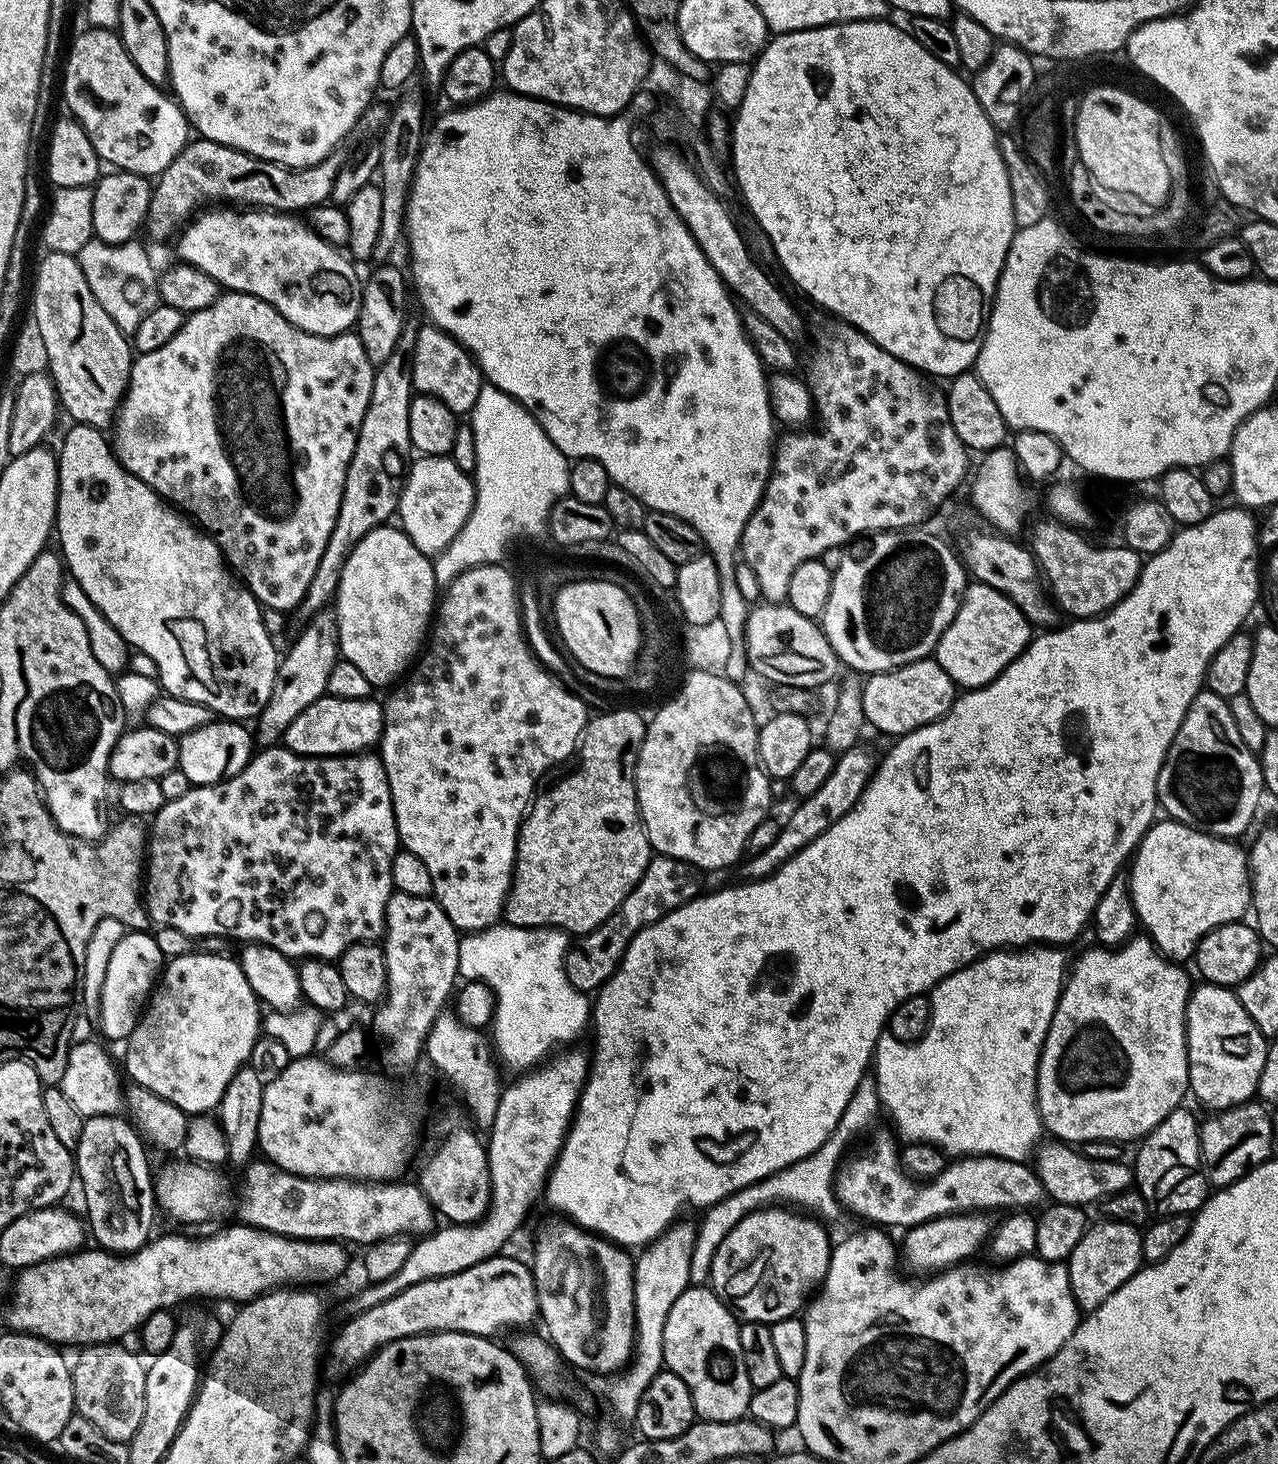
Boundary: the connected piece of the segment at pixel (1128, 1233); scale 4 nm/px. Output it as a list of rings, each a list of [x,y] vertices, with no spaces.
[[[1104,1218],[1101,1221],[1101,1224],[1093,1223],[1089,1227],[1082,1242],[1074,1246],[1066,1261],[1076,1306],[1084,1314],[1102,1306],[1102,1302],[1106,1302],[1106,1298],[1110,1298],[1118,1286],[1122,1286],[1142,1267],[1141,1229],[1117,1220]]]

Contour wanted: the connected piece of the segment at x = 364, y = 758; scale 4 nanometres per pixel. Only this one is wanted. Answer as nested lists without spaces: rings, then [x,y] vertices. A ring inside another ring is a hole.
[[[276,750],[272,756],[272,768],[256,768],[245,770],[240,775],[224,780],[220,784],[202,784],[192,786],[188,793],[180,798],[165,802],[160,807],[160,811],[150,820],[150,835],[146,840],[146,875],[142,880],[142,900],[148,907],[148,916],[156,924],[165,924],[168,928],[173,928],[176,932],[181,932],[184,936],[229,936],[232,940],[242,940],[241,942],[251,942],[253,944],[265,944],[280,951],[289,958],[315,958],[317,960],[327,960],[336,962],[340,956],[352,944],[376,942],[384,935],[384,919],[386,918],[386,906],[388,899],[392,897],[394,891],[392,887],[392,875],[390,866],[392,859],[396,857],[398,851],[398,837],[396,835],[396,819],[394,818],[394,806],[390,798],[390,786],[386,778],[384,763],[380,761],[376,754],[357,754],[354,756],[301,756],[297,758],[293,752],[287,750]]]

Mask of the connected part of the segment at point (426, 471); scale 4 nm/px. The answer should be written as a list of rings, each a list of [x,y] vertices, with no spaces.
[[[451,455],[426,456],[411,461],[408,475],[404,477],[404,489],[400,495],[398,524],[403,528],[410,542],[429,558],[434,558],[462,530],[470,510],[476,505],[476,485],[467,472],[458,470]]]

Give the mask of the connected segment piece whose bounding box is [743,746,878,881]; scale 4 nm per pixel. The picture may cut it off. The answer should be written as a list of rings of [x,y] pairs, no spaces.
[[[863,746],[851,748],[849,752],[839,753],[830,778],[826,778],[826,782],[822,782],[822,786],[814,790],[814,794],[805,796],[799,801],[800,805],[788,816],[789,824],[785,823],[781,827],[778,838],[774,838],[774,843],[766,846],[766,850],[751,853],[743,861],[743,864],[745,863],[743,879],[745,881],[767,880],[786,861],[794,858],[794,854],[798,854],[810,842],[814,842],[822,833],[830,830],[830,826],[834,826],[838,818],[842,818],[850,809],[856,807],[858,798],[864,793],[864,787],[876,771],[877,763],[877,757],[872,757]]]

